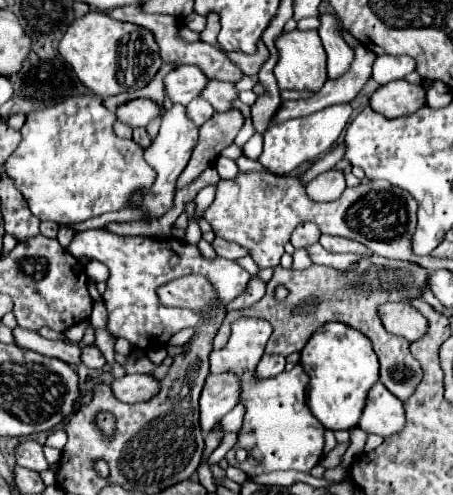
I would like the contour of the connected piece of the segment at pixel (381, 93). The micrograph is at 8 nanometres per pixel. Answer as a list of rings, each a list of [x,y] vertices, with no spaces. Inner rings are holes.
[[[405,79],[379,87],[369,99],[369,107],[389,119],[415,113],[421,105],[425,105],[425,89],[421,85],[411,85]]]

